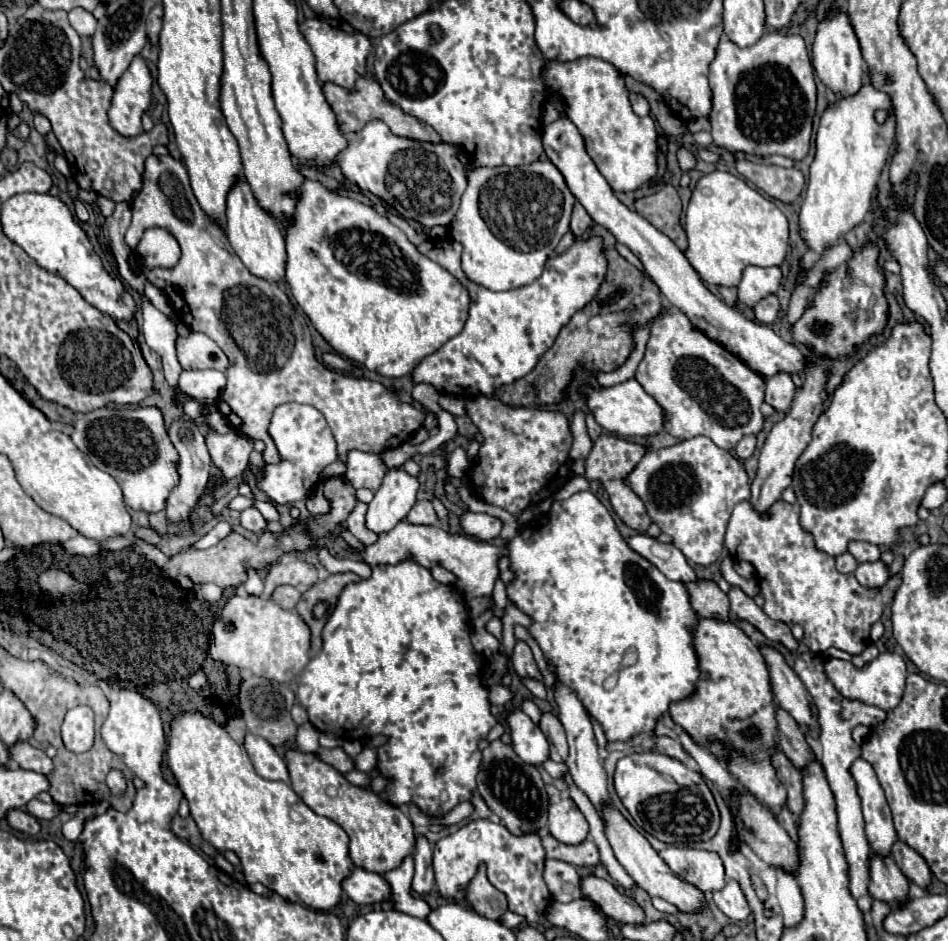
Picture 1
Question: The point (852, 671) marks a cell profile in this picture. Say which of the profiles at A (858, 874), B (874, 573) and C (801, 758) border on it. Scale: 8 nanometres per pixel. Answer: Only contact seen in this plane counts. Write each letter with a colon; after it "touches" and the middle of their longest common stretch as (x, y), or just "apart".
A: touches (842, 695)
B: apart
C: apart

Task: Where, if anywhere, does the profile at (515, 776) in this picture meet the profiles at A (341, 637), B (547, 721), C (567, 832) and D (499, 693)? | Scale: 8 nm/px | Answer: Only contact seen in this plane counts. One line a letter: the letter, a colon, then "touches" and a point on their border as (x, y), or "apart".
A: touches (479, 769)
B: apart
C: touches (547, 817)
D: apart

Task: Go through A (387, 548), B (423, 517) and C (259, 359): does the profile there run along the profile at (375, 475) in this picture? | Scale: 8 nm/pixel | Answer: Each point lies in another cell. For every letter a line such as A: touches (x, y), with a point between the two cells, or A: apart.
A: apart
B: apart
C: touches (361, 449)

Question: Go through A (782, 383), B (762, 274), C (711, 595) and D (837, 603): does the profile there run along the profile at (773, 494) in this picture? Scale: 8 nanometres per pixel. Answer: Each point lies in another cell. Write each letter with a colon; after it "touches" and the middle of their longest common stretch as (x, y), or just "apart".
A: touches (792, 402)
B: apart
C: apart
D: touches (768, 508)

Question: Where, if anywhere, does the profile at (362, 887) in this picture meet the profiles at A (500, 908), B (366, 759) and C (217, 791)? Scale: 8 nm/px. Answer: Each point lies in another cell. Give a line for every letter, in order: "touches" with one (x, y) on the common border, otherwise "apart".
A: apart
B: apart
C: touches (343, 879)

